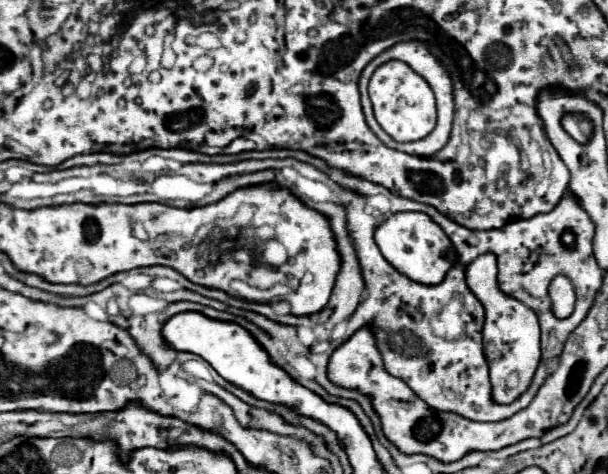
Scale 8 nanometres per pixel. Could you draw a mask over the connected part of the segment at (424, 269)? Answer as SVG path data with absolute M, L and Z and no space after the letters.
M398 212L388 216L376 230L376 244L400 274L418 284L440 284L456 260L456 252L448 236L422 212Z

